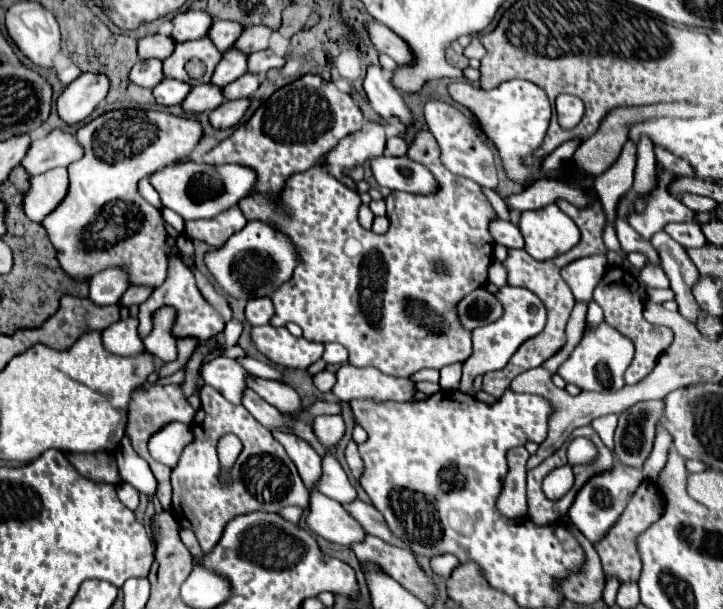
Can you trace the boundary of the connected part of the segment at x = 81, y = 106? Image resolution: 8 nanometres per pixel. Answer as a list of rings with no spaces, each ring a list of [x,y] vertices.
[[[96,72],[80,74],[58,98],[58,114],[66,124],[82,122],[106,98],[108,76]]]

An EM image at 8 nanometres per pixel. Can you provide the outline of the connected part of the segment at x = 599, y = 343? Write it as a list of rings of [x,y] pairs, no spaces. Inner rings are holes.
[[[602,322],[596,328],[590,328],[584,332],[580,344],[570,352],[568,360],[564,360],[558,368],[558,374],[570,382],[576,384],[582,390],[610,390],[614,386],[624,386],[624,372],[630,366],[634,356],[634,344],[630,338],[620,334],[610,324]],[[595,372],[606,372],[596,374]]]

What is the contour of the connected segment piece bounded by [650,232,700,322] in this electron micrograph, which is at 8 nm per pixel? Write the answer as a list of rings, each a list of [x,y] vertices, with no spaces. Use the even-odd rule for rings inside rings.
[[[656,232],[652,238],[652,246],[660,252],[660,262],[662,268],[670,280],[670,288],[676,294],[676,304],[678,304],[678,312],[696,322],[696,316],[700,316],[700,312],[696,312],[696,304],[692,300],[692,284],[698,280],[698,270],[694,266],[694,262],[688,258],[686,250],[676,244],[672,238],[668,238],[666,232]]]

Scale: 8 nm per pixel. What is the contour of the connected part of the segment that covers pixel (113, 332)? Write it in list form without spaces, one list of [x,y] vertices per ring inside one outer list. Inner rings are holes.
[[[124,318],[116,324],[110,324],[104,332],[102,332],[102,340],[104,346],[114,352],[114,354],[122,354],[122,356],[134,356],[136,352],[144,350],[142,338],[138,336],[138,318]]]

